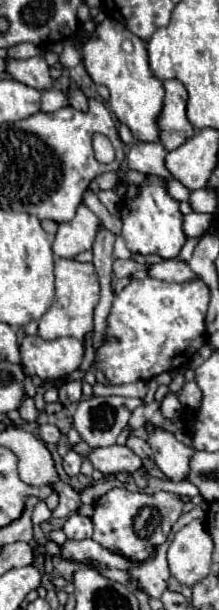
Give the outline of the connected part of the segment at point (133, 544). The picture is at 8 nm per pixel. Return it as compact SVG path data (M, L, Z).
M113 487L95 503L95 513L91 517L95 527L93 539L109 551L121 553L135 561L145 561L155 553L157 543L167 541L173 523L181 517L181 511L183 503L175 493L157 491L147 495L141 491L129 491L125 487Z

